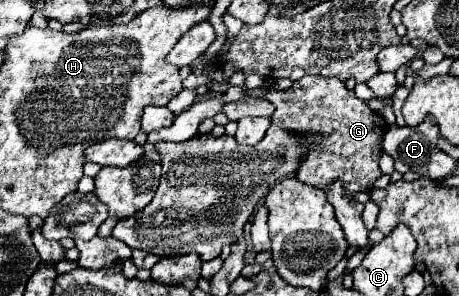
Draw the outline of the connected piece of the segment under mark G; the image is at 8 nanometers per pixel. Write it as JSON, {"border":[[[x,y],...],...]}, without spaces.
{"border":[[[306,76],[290,90],[278,92],[270,89],[264,99],[276,106],[272,116],[274,124],[294,132],[308,132],[318,138],[318,144],[308,156],[302,158],[302,164],[296,172],[300,182],[324,188],[326,184],[340,180],[346,194],[372,190],[374,182],[382,176],[378,160],[380,142],[384,136],[384,120],[374,110],[370,110],[366,102],[356,98],[354,90],[348,90],[346,84],[338,78]]]}

